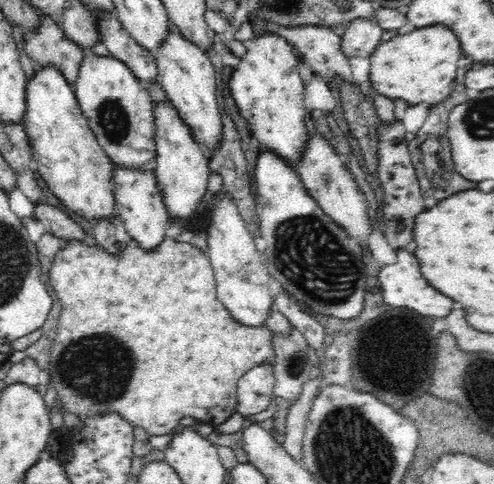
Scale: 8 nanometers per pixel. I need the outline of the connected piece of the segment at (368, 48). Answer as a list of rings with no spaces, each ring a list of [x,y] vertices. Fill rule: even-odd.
[[[356,17],[347,24],[342,49],[348,58],[354,55],[370,56],[381,43],[384,31],[376,18]]]

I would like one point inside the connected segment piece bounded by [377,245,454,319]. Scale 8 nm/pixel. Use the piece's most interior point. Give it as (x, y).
(401, 284)

